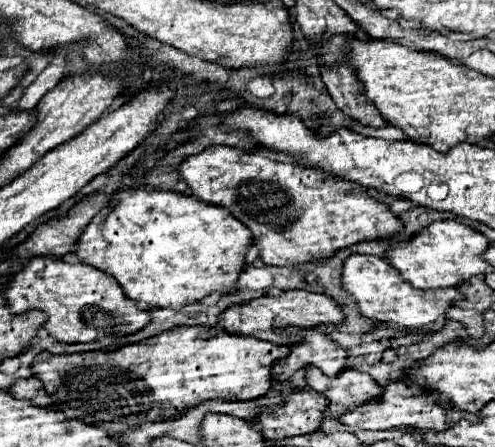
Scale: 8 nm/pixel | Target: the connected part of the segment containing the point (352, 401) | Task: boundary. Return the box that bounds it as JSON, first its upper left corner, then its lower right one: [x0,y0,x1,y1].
[306,368,382,416]

